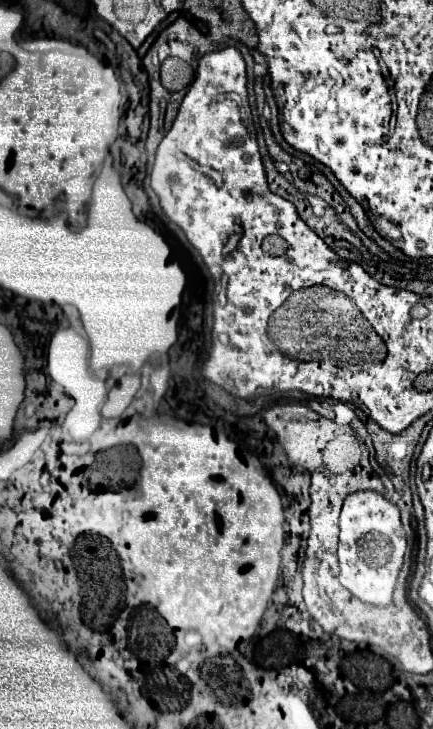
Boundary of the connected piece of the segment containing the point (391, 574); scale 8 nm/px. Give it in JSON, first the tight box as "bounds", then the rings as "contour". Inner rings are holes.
{"bounds":[339,490,405,606],"contour":[[[357,490],[345,498],[339,520],[339,566],[341,584],[361,602],[387,606],[391,604],[397,574],[403,566],[405,530],[399,520],[399,508],[375,490]]]}

